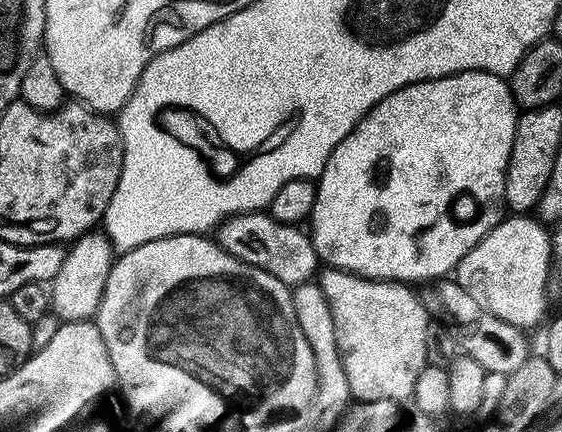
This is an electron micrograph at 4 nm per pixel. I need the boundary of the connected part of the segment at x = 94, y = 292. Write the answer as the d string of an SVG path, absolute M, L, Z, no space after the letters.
M91 229L86 234L80 236L78 239L73 240L69 244L64 261L60 265L60 269L54 275L52 282L48 287L48 294L50 296L50 311L53 314L58 314L57 317L62 321L69 321L71 319L90 319L97 316L98 306L102 300L104 293L104 285L110 276L110 269L114 266L116 252L110 246L109 239L101 230Z

